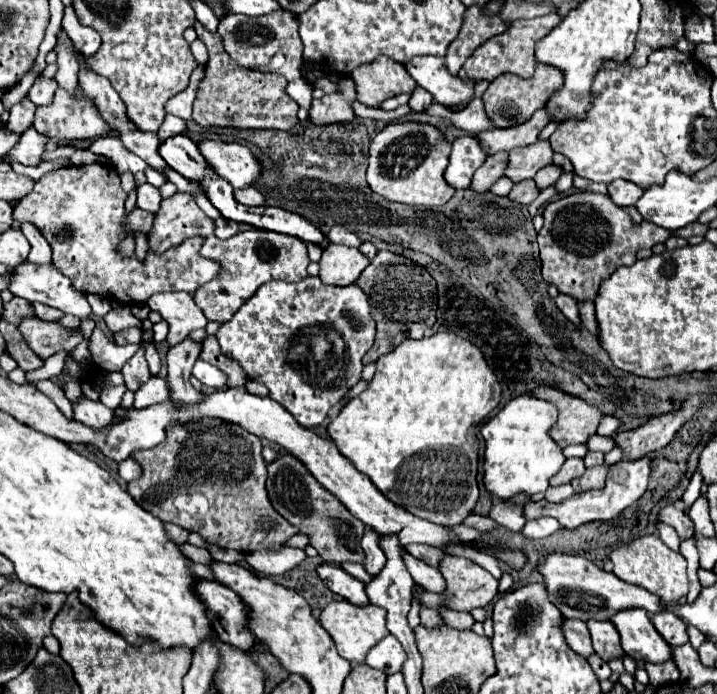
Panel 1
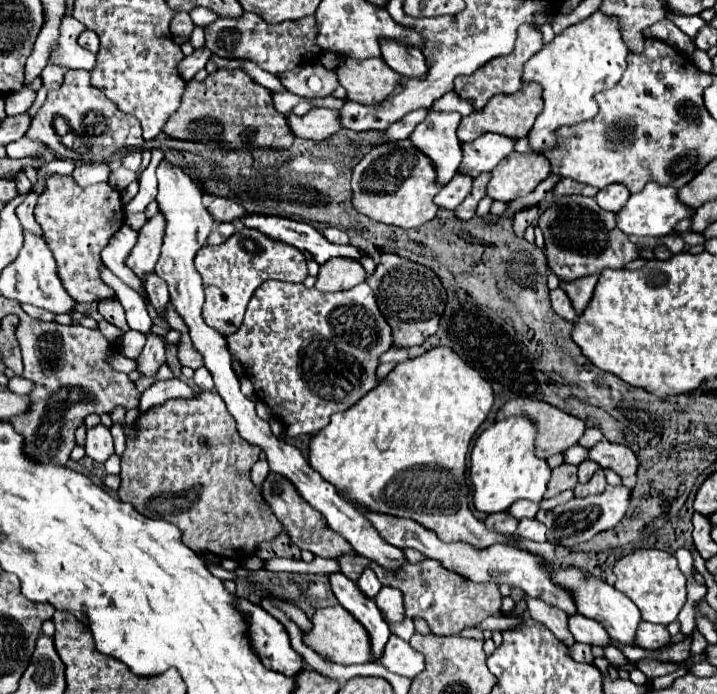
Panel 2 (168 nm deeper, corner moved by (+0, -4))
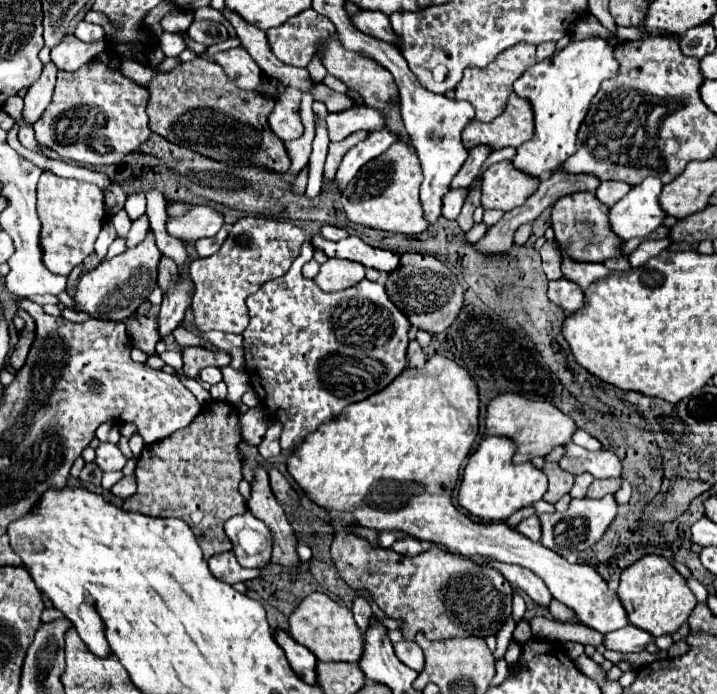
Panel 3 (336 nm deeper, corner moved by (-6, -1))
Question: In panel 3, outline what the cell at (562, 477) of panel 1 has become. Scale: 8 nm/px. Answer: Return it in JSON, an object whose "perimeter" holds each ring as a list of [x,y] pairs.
{"perimeter":[[[544,463],[542,471],[548,477],[548,491],[544,493],[544,501],[556,503],[562,495],[570,493],[570,489],[574,485],[574,475],[560,471],[560,467],[556,463]]]}

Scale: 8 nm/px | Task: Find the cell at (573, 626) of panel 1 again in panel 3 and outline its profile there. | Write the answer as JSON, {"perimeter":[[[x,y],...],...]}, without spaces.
{"perimeter":[[[488,559],[490,567],[494,567],[496,571],[500,571],[504,575],[504,579],[516,587],[522,589],[532,601],[536,601],[540,607],[546,607],[552,601],[550,591],[544,587],[544,581],[540,581],[540,577],[536,577],[532,571],[520,567],[520,565],[510,565],[510,563],[500,563],[494,559]]]}

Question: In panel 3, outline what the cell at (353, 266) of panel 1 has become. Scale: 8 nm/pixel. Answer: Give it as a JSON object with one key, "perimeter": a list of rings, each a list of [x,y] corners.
{"perimeter":[[[328,259],[320,267],[320,273],[314,277],[316,285],[326,293],[354,287],[362,279],[364,279],[364,265],[350,259]]]}

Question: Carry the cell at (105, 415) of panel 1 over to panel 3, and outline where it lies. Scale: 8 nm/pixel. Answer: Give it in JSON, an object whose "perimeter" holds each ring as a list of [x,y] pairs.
{"perimeter":[[[100,443],[100,447],[96,449],[96,465],[102,471],[122,471],[122,467],[126,465],[126,457],[116,445]]]}

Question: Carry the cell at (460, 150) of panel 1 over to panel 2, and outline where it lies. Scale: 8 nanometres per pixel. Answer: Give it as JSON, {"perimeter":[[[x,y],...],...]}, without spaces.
{"perimeter":[[[458,172],[434,198],[434,202],[440,206],[440,208],[446,208],[446,210],[456,210],[456,206],[470,194],[472,190],[472,176],[468,174],[462,174]]]}

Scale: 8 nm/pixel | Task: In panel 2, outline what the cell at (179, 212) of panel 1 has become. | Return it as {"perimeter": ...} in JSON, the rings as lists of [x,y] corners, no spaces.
{"perimeter":[[[160,212],[140,228],[138,242],[126,260],[126,264],[136,272],[136,276],[144,278],[146,272],[154,272],[154,266],[160,258],[164,228],[166,228],[166,220],[164,214]]]}

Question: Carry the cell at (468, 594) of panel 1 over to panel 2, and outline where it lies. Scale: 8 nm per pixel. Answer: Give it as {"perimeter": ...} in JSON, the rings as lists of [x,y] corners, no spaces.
{"perimeter":[[[358,554],[342,556],[342,558],[338,558],[338,562],[340,562],[340,572],[344,572],[350,580],[358,580],[358,574],[364,570],[364,566],[370,566],[372,570],[376,570],[376,576],[382,584],[402,590],[402,594],[406,598],[406,616],[408,618],[424,618],[430,624],[432,634],[436,634],[436,636],[460,634],[462,628],[476,626],[484,618],[500,612],[502,596],[500,596],[500,590],[496,584],[472,582],[468,578],[462,578],[460,574],[454,574],[452,570],[446,570],[440,562],[434,562],[434,560],[406,564],[406,570],[402,570],[398,574],[390,574],[390,572],[382,570],[378,564],[370,562],[368,558],[362,558]]]}

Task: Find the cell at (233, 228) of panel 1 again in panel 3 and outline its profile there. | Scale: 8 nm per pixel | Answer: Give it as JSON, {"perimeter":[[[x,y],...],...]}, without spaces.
{"perimeter":[[[222,227],[222,229],[220,229],[216,235],[214,235],[214,237],[200,239],[200,241],[196,243],[198,257],[210,257],[210,255],[214,255],[214,253],[220,249],[220,245],[224,243],[226,235],[228,235],[228,229],[226,229],[226,227]]]}

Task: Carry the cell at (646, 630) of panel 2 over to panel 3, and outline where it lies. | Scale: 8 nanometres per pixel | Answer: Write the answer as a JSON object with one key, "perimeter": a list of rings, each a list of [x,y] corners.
{"perimeter":[[[628,625],[624,629],[612,631],[604,635],[602,645],[610,651],[618,651],[618,653],[638,653],[640,649],[646,647],[646,643],[654,641],[646,631],[638,631],[636,627]]]}

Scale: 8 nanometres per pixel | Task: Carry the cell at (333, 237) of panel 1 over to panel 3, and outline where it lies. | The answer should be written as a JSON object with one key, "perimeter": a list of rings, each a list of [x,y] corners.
{"perimeter":[[[324,225],[322,227],[322,237],[328,239],[328,241],[340,241],[340,239],[346,239],[348,237],[348,231],[346,229],[340,229],[340,227]]]}

